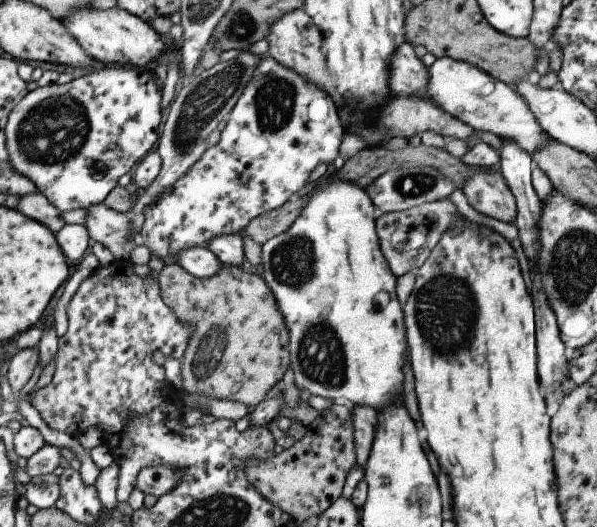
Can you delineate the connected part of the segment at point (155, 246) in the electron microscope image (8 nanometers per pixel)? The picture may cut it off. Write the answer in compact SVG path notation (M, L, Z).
M268 53L265 54L229 113L219 142L207 148L201 159L191 165L181 179L177 179L170 191L161 193L157 201L145 209L145 221L137 234L139 243L144 244L164 265L173 265L179 261L177 253L181 249L207 248L209 241L219 235L239 234L252 219L281 207L293 193L301 191L319 163L330 165L339 156L343 135L345 129L333 99L299 73L283 67Z

